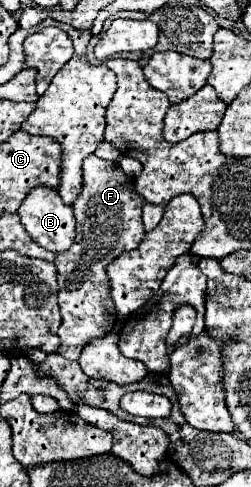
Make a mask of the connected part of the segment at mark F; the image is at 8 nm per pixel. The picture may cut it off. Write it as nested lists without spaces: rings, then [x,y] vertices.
[[[94,154],[84,160],[82,170],[84,188],[72,206],[76,216],[76,238],[64,254],[56,256],[60,286],[58,304],[62,312],[62,324],[58,332],[62,342],[58,352],[68,360],[78,360],[90,338],[104,336],[112,330],[116,322],[116,308],[112,306],[108,294],[106,266],[124,250],[136,248],[146,234],[140,216],[144,200],[136,198],[132,190],[134,180],[128,178],[116,162],[106,162]]]

